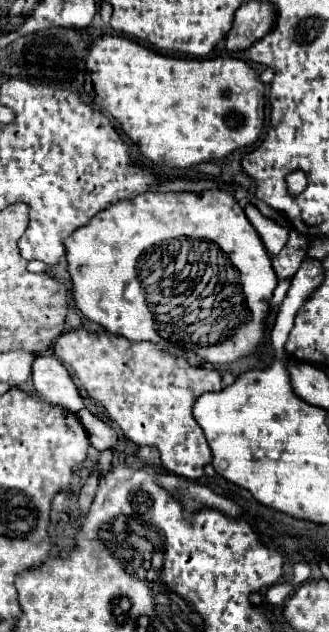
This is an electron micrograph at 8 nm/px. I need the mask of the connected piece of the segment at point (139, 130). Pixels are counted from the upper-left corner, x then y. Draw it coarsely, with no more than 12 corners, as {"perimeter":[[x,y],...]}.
{"perimeter":[[98,36],[86,70],[172,168],[258,140],[264,86],[230,55]]}

